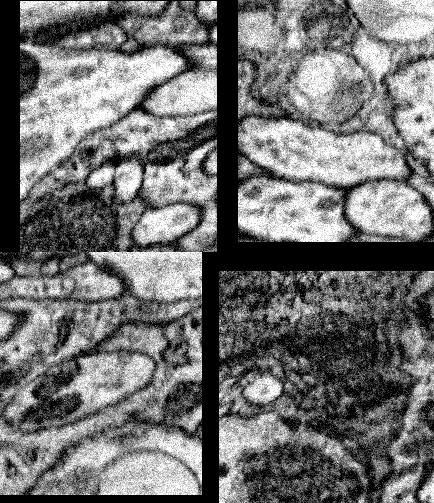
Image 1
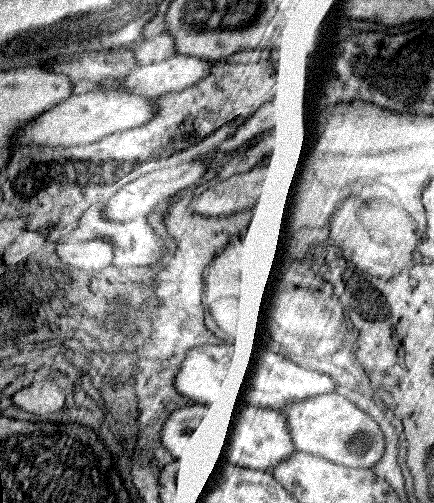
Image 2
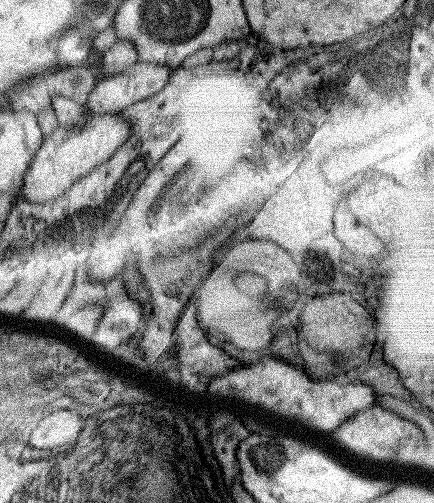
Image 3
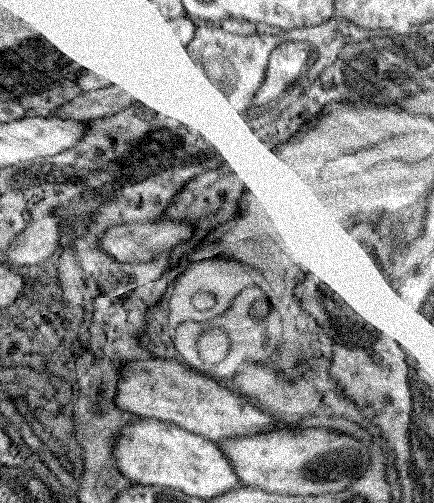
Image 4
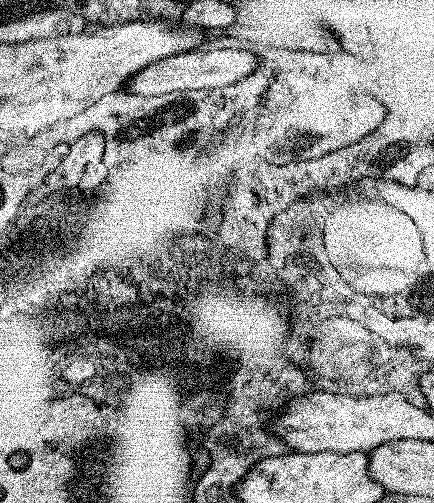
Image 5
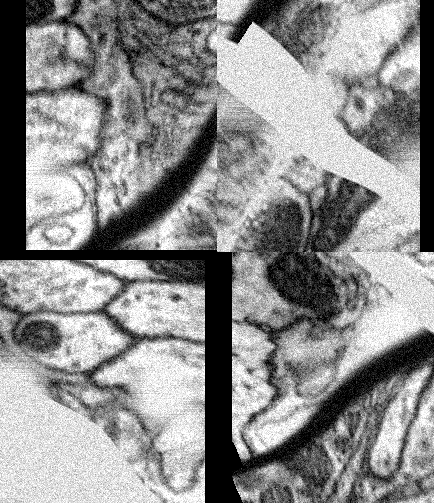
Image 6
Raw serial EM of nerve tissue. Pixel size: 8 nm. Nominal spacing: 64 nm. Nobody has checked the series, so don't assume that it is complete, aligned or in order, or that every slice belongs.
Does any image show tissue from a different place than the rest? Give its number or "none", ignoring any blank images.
none

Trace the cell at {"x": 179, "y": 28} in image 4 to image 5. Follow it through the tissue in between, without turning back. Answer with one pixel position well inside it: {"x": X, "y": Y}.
{"x": 205, "y": 12}

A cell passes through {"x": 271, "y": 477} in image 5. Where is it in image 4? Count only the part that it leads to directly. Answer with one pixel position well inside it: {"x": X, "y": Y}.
{"x": 150, "y": 453}

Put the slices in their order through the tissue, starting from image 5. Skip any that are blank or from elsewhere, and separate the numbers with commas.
5, 1, 3, 2, 6, 4

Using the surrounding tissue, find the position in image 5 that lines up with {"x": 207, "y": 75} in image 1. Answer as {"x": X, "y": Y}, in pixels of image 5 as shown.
{"x": 171, "y": 59}

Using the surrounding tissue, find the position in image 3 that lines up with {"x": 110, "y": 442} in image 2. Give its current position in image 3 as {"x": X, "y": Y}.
{"x": 168, "y": 419}

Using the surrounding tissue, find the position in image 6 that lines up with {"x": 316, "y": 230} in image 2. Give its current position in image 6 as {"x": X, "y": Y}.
{"x": 357, "y": 328}

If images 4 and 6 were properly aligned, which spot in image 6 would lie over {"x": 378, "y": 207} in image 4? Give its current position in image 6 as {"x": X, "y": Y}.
{"x": 337, "y": 357}

